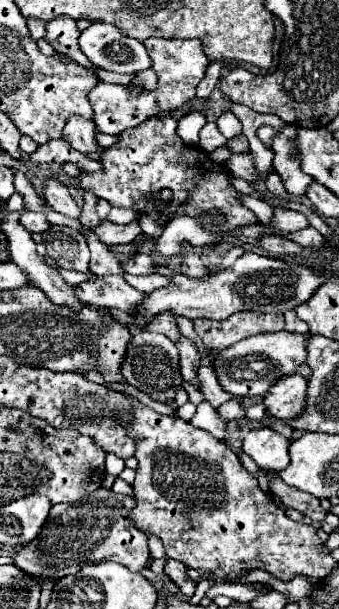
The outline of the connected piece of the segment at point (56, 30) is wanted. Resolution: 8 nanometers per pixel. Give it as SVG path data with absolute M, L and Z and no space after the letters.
M57 18L55 22L47 22L47 36L45 40L55 48L55 52L61 52L69 56L79 66L93 70L95 66L81 54L79 50L79 30L75 26L75 20L71 18Z

